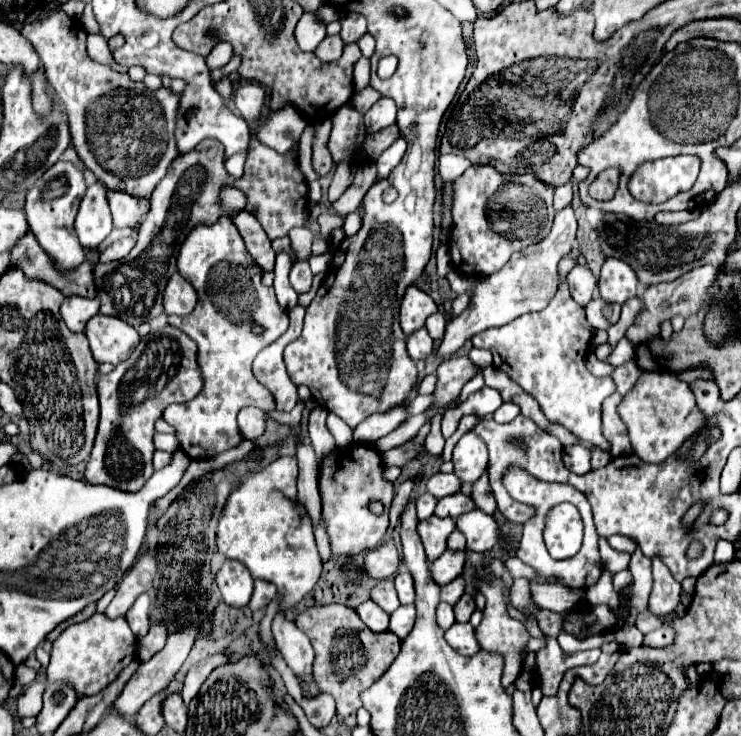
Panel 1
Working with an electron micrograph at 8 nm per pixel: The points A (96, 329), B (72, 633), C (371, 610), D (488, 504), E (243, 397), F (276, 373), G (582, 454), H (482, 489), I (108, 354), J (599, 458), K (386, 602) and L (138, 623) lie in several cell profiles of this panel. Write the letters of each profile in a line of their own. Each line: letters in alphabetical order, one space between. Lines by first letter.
A I
B
C
D H
E
F
G
J
K
L

